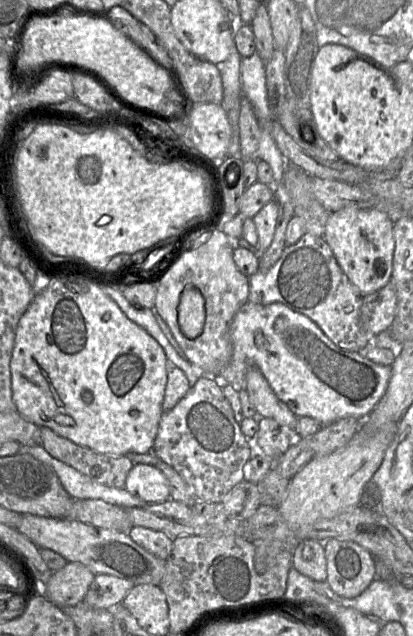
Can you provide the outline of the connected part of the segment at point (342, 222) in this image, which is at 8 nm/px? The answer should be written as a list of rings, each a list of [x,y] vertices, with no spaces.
[[[346,207],[329,214],[323,238],[331,248],[340,268],[363,296],[388,284],[393,270],[394,222],[376,209]]]

